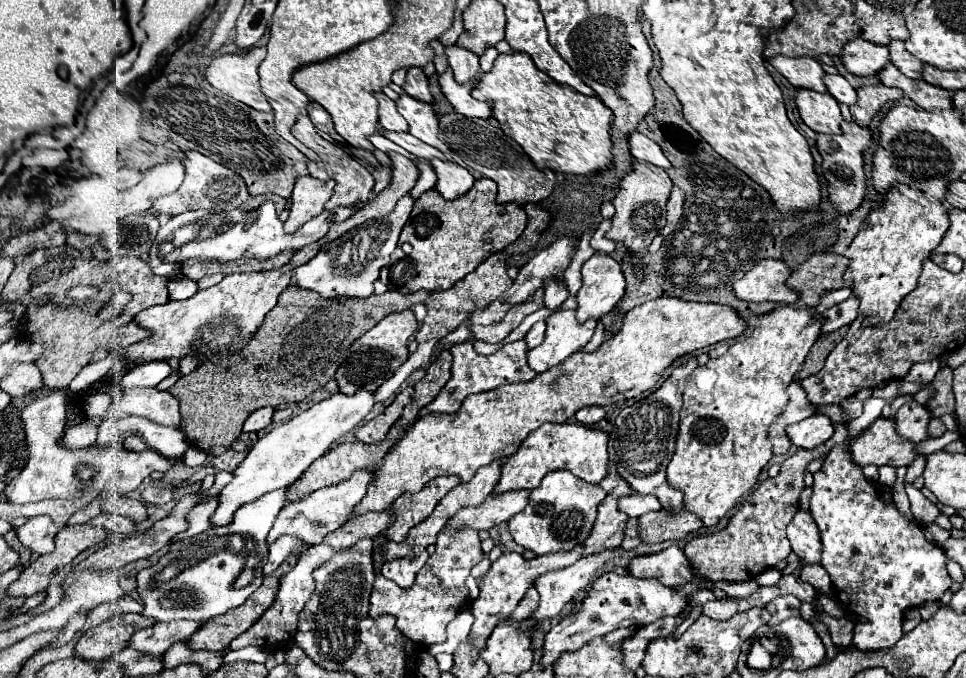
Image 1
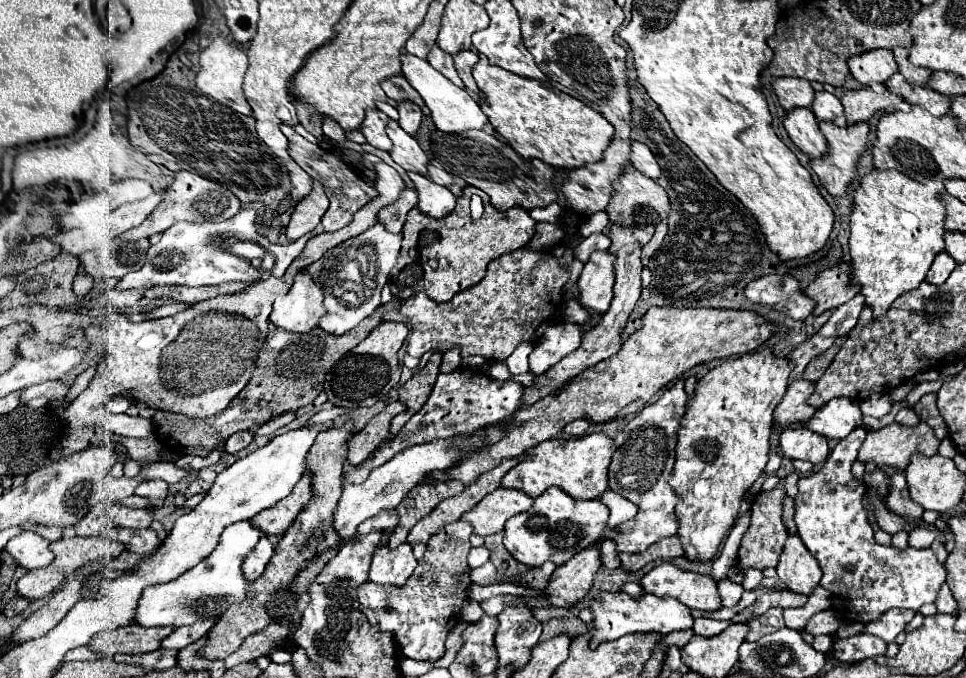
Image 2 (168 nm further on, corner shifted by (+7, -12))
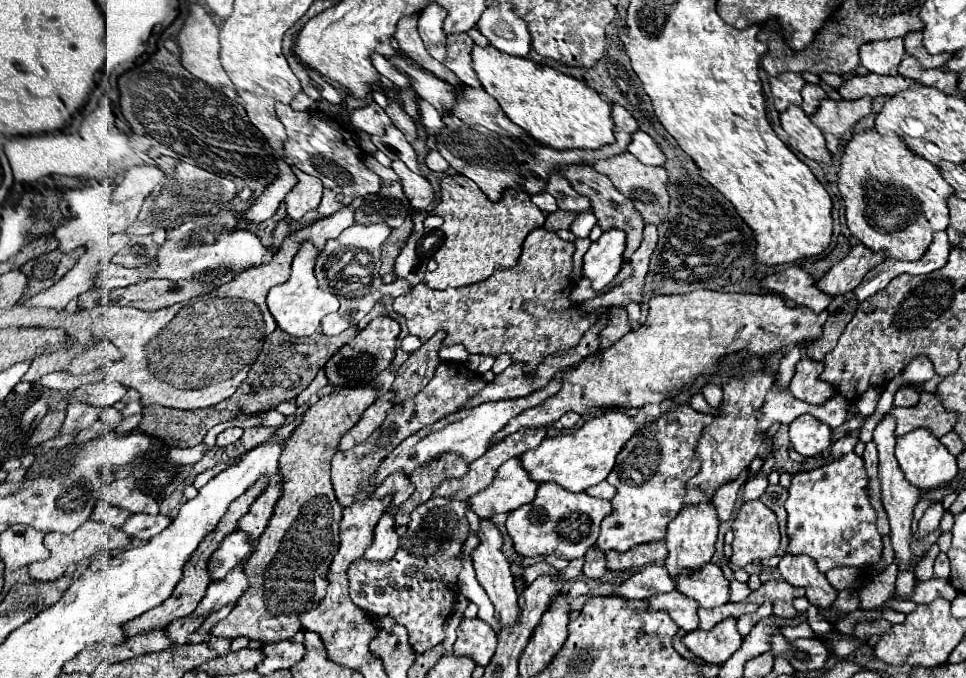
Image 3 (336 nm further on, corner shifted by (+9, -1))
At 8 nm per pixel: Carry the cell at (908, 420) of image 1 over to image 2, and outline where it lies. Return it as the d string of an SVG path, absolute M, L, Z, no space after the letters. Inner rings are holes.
M902 408L902 410L896 414L896 422L902 424L902 426L918 426L918 424L920 424L920 420L918 420L918 416L914 414L912 408Z

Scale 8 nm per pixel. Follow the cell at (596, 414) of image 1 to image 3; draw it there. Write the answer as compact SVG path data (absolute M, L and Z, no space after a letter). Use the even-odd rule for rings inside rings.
M564 413L564 415L554 423L554 427L556 427L556 429L572 429L572 427L578 423L578 419L580 419L578 413Z

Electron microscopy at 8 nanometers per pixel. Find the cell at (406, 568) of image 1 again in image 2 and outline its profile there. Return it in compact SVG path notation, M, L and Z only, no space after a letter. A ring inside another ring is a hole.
M402 544L396 550L382 546L374 552L372 566L370 566L370 580L376 584L390 584L402 586L414 574L418 560L412 554L410 544Z

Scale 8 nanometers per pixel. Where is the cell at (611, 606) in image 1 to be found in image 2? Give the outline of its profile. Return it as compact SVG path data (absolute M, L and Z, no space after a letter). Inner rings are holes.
M602 592L590 602L590 612L594 620L586 624L586 630L590 632L588 648L596 648L602 642L618 640L626 634L646 634L646 632L658 632L658 634L670 634L674 630L692 628L692 616L690 608L680 604L678 600L670 598L658 598L652 594L642 594L640 598L632 598L626 592Z

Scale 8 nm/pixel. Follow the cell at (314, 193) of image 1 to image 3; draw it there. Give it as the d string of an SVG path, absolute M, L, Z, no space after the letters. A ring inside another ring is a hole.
M292 169L298 183L294 185L294 189L284 197L286 203L286 211L294 221L300 221L302 215L310 209L316 209L320 205L322 199L322 181L318 177L306 175L300 169Z

